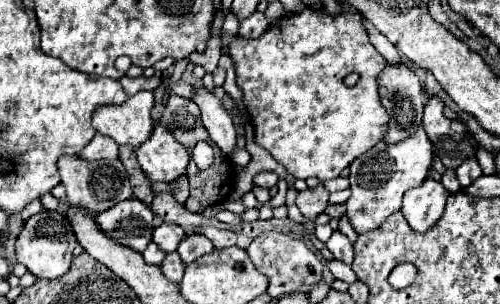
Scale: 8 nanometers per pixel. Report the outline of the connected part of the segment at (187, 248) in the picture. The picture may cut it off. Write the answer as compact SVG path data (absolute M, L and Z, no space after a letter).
M187 236L181 244L179 244L179 248L177 248L177 252L179 252L179 256L181 256L181 260L185 262L185 264L191 264L193 260L197 260L199 256L203 256L203 254L209 254L209 252L213 252L215 248L213 248L213 242L207 238L207 236Z

